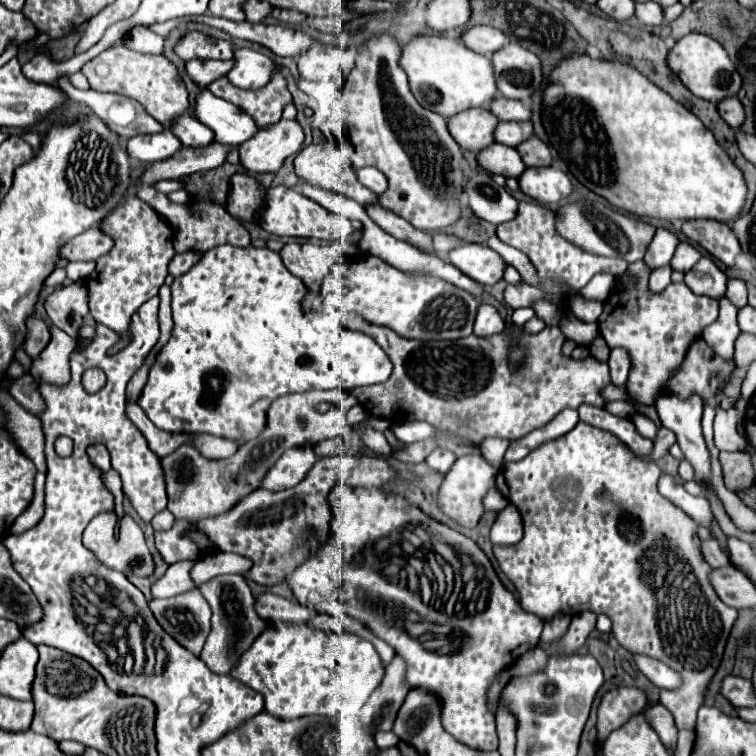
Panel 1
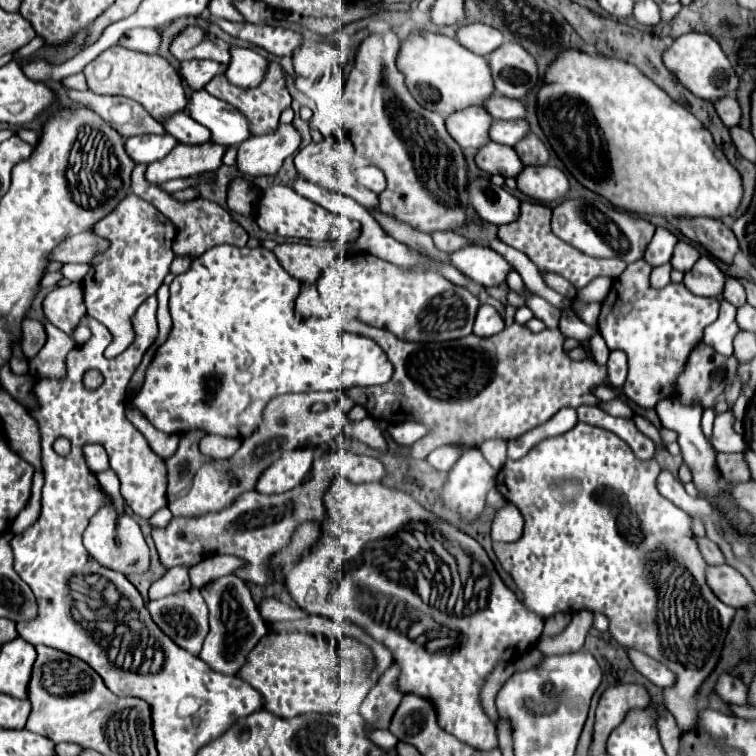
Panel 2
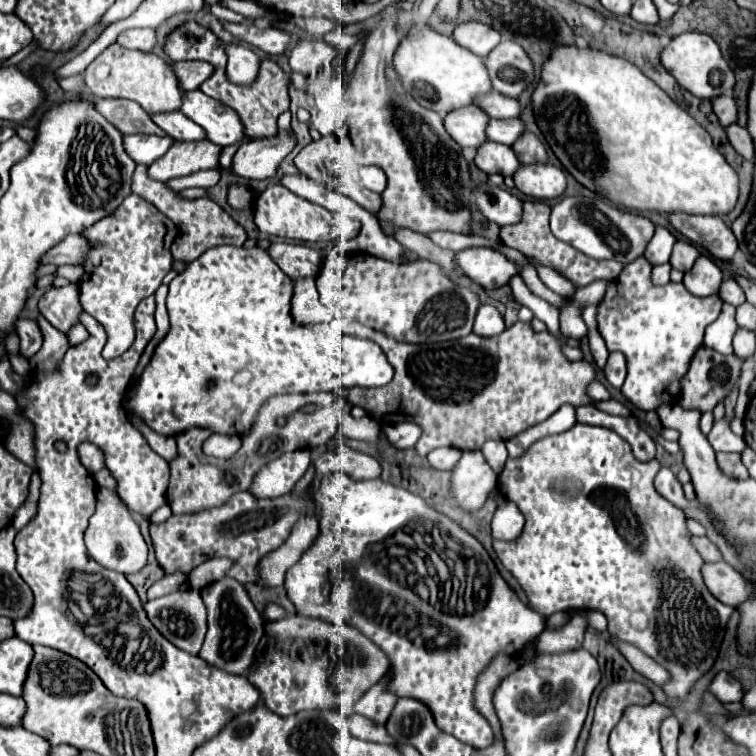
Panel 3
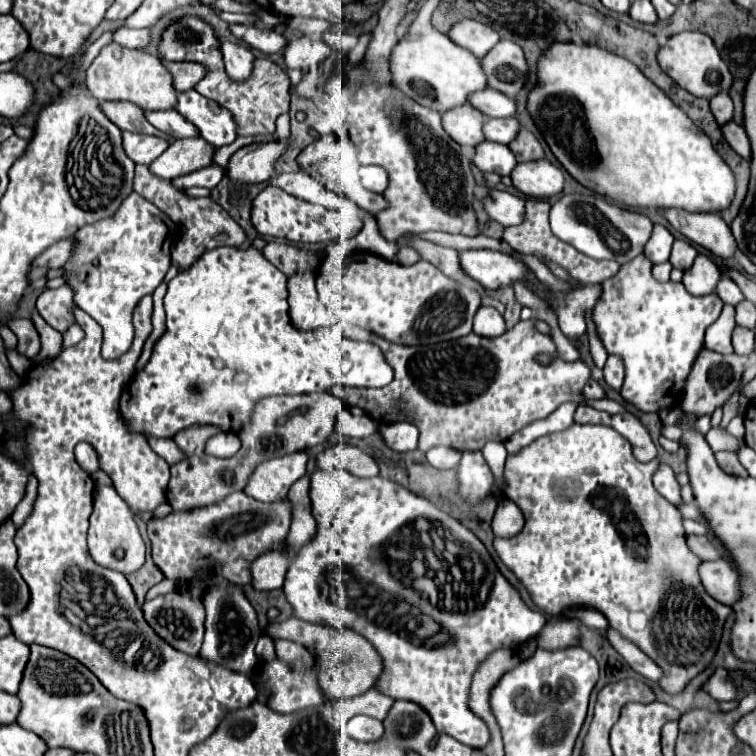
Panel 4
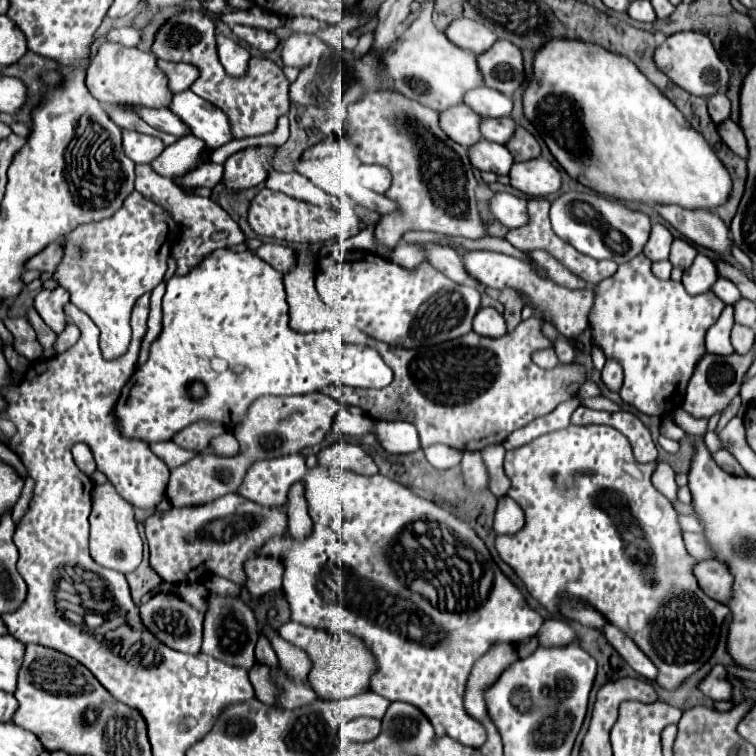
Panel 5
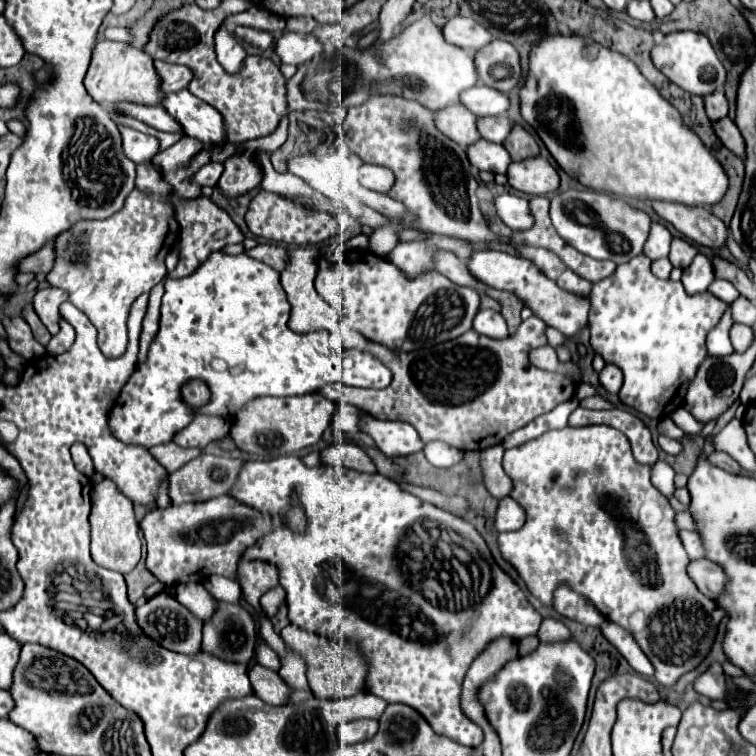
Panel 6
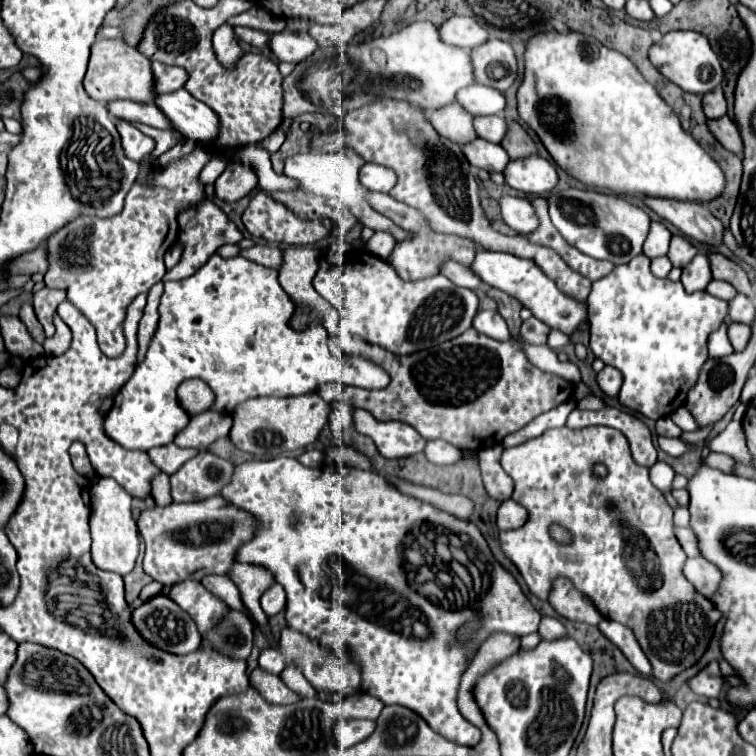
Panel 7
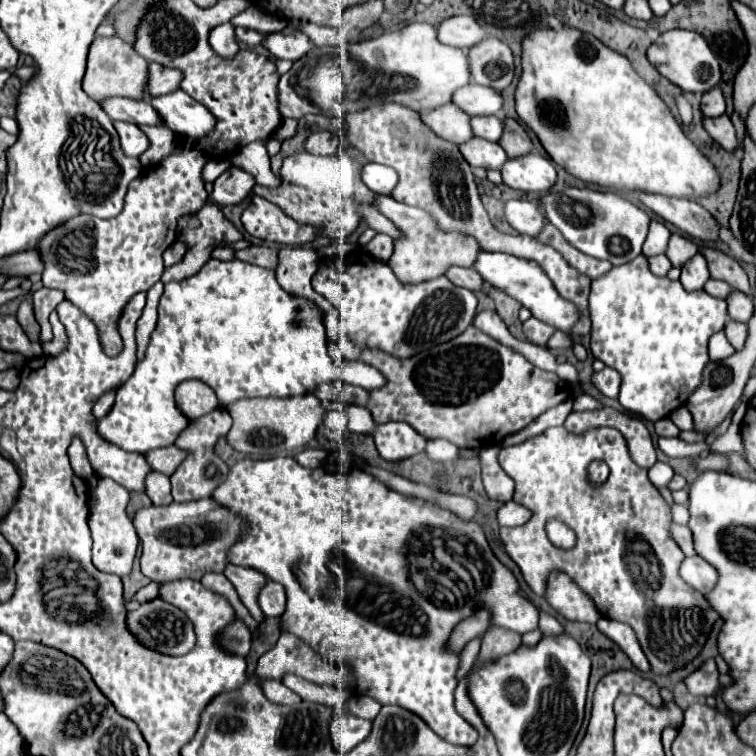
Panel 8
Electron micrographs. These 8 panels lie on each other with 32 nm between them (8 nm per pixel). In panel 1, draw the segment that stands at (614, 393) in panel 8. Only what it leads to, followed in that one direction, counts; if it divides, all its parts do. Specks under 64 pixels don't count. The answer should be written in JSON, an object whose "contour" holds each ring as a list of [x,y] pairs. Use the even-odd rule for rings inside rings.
{"contour":[[[614,348],[610,352],[608,366],[610,366],[610,380],[612,380],[612,384],[614,386],[624,386],[626,380],[628,380],[628,372],[630,372],[628,352],[624,352],[624,348]]]}

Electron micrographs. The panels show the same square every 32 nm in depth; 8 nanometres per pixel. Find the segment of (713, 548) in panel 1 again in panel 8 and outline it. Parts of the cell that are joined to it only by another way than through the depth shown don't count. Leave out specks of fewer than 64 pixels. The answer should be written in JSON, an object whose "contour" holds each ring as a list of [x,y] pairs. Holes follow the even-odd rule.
{"contour":[[[674,524],[670,526],[670,534],[672,538],[676,540],[676,544],[680,546],[680,550],[686,554],[686,556],[694,556],[694,546],[692,546],[692,532],[688,526],[682,526],[682,524]]]}

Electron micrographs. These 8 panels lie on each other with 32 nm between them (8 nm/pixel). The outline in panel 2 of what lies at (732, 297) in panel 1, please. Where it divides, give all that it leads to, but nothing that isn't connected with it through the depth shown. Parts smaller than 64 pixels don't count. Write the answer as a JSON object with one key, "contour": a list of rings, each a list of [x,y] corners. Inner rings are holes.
{"contour":[[[726,278],[722,298],[728,300],[730,304],[734,304],[736,308],[742,306],[742,304],[746,304],[746,292],[744,292],[744,286],[742,286],[736,278]]]}

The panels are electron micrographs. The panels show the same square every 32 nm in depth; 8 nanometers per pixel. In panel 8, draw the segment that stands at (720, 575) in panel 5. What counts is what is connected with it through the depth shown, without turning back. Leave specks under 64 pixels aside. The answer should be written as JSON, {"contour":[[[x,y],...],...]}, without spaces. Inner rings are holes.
{"contour":[[[700,556],[684,558],[684,562],[680,564],[680,576],[702,594],[708,594],[718,580],[718,572],[714,572],[714,568]]]}

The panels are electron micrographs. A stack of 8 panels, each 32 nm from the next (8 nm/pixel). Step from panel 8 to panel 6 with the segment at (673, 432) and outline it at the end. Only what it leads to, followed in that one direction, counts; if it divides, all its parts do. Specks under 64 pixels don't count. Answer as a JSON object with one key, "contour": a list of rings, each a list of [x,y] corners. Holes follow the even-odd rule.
{"contour":[[[670,417],[660,419],[660,426],[658,426],[658,429],[660,430],[659,434],[666,435],[668,438],[676,438],[676,440],[684,438],[684,432],[670,420]]]}

